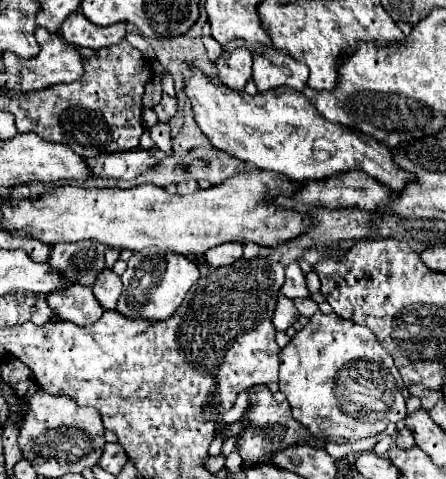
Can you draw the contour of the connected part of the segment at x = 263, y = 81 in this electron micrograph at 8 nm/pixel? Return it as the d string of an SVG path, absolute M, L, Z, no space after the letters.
M268 52L268 56L254 56L254 76L258 92L268 92L280 86L302 92L308 82L308 66L284 56L284 52Z

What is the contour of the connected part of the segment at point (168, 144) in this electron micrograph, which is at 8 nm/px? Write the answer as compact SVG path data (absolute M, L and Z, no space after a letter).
M158 122L150 132L152 132L154 144L156 144L164 154L174 154L174 148L172 148L172 136L170 136L170 126L168 126L168 124Z

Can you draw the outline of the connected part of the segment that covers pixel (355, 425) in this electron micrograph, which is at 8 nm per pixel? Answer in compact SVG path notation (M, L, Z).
M316 312L310 322L296 332L292 342L282 348L280 360L280 392L286 394L292 416L300 420L300 424L318 440L328 438L332 442L342 442L370 438L378 432L384 432L390 422L398 422L406 416L406 402L402 398L404 386L398 368L394 366L392 356L380 346L378 338L366 326L344 320L334 312Z

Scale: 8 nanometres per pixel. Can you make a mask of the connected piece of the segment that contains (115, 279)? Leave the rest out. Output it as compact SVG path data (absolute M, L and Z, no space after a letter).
M104 268L96 276L96 280L92 284L92 292L104 310L116 310L116 302L122 292L122 280L112 270Z

